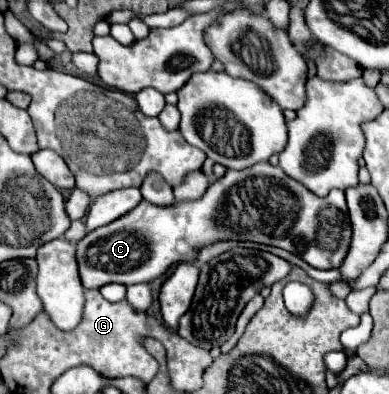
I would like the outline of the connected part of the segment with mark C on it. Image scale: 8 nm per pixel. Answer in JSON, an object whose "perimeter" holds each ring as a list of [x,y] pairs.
{"perimeter":[[[257,163],[243,171],[227,171],[225,177],[209,185],[205,195],[197,201],[183,201],[175,203],[173,207],[155,207],[147,201],[141,201],[141,205],[133,209],[133,213],[127,213],[125,217],[119,217],[117,221],[105,227],[87,233],[77,243],[75,257],[79,265],[79,277],[85,289],[99,289],[107,283],[133,285],[161,277],[175,263],[193,261],[201,245],[219,239],[275,245],[301,257],[315,269],[341,267],[351,245],[351,223],[347,221],[345,193],[333,189],[327,197],[317,197],[309,193],[303,185],[297,185],[297,181],[293,181],[291,177],[285,177],[279,167],[273,167],[269,163]]]}

